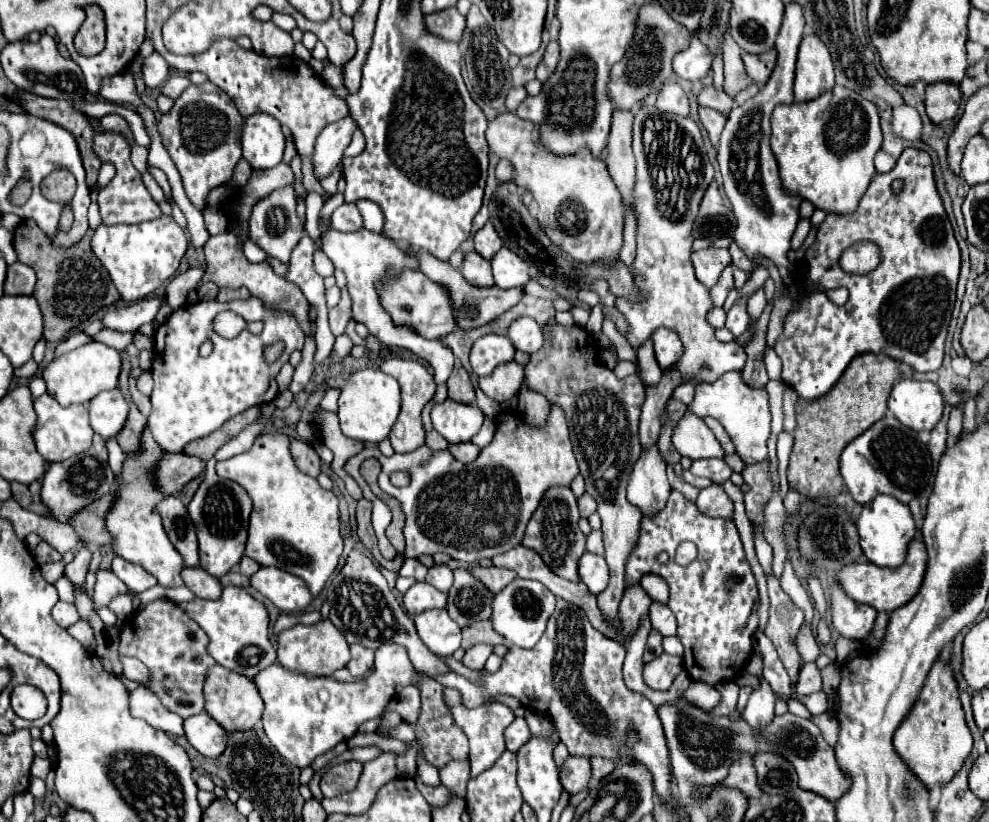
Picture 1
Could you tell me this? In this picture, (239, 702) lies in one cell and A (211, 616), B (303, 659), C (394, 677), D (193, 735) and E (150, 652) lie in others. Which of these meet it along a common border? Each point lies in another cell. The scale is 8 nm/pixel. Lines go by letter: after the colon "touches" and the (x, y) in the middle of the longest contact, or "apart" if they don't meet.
A: touches (234, 670)
B: apart
C: touches (260, 697)
D: touches (216, 721)
E: touches (203, 685)

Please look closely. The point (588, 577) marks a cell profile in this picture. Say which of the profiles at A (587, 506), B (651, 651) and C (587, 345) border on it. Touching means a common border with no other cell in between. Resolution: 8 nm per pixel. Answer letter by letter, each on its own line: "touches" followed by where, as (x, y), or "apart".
A: apart
B: apart
C: touches (608, 575)

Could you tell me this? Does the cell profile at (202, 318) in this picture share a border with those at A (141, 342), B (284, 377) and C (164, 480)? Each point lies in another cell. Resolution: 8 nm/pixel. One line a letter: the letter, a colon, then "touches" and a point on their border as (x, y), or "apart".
A: touches (154, 343)
B: touches (277, 375)
C: touches (174, 452)

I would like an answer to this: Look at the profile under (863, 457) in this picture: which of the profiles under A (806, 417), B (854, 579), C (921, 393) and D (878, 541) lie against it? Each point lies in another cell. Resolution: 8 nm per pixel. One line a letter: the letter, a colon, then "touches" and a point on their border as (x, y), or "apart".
A: touches (849, 442)
B: apart
C: touches (901, 422)
D: touches (887, 495)

